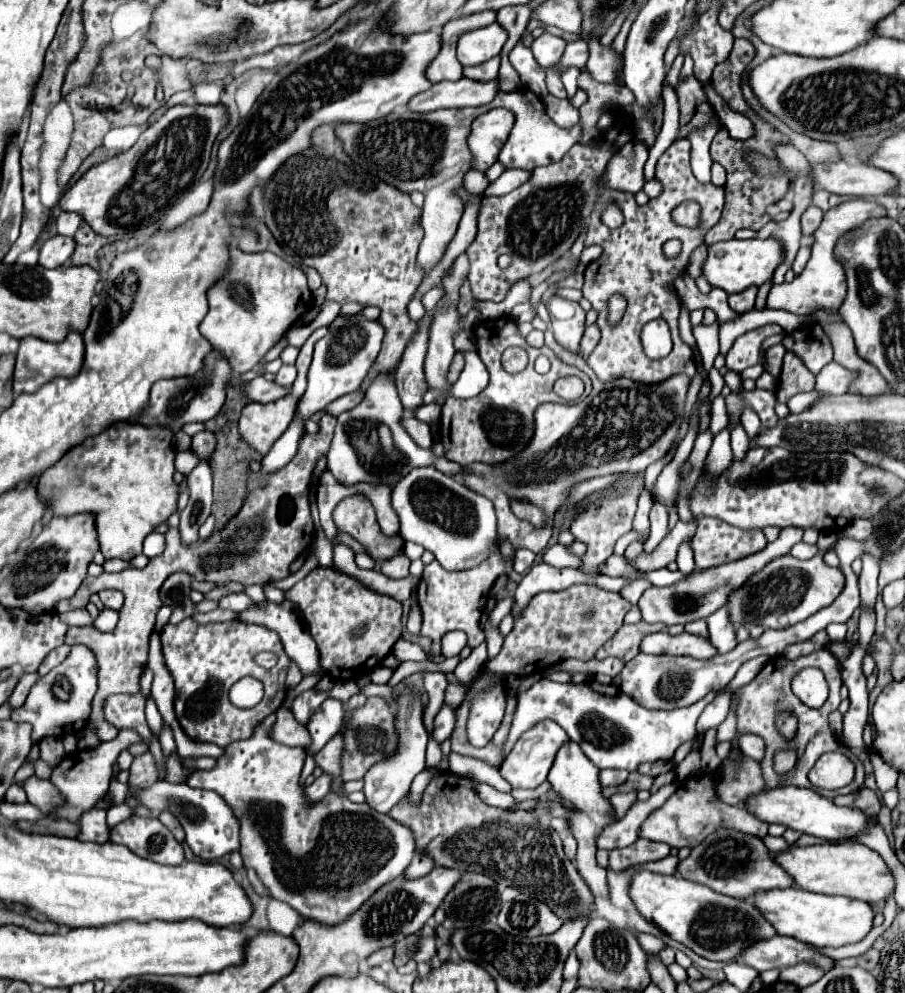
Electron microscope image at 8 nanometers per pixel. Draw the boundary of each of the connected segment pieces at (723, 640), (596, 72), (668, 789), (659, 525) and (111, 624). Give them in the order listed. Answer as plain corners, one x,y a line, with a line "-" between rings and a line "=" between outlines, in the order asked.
725,606
713,612
713,616
707,618
707,628
709,628
709,640
719,648
719,654
729,652
737,646
735,642
735,628
729,622
=
531,19
526,30
532,32
535,28
543,28
549,34
561,36
565,42
573,42
573,40
585,40
589,44
589,60
587,60
587,70
591,72
591,76
597,82
617,82
623,70
623,56
617,54
611,46
605,48
603,44
599,44
597,38
589,38
585,34
571,34
571,32
561,32
559,28
547,26
536,19
=
665,784
661,786
655,794
651,794
651,798
647,802
635,802
631,806
631,810
625,814
623,820
609,824
603,828
603,832
599,832
597,836
597,848
605,848
605,850
613,850
613,848
625,848
631,846
637,840
637,832
643,824
643,820
659,806
663,806
663,802
677,790
677,784
=
655,500
651,508
651,534
649,540
645,542
645,552
653,552
665,534
667,534
667,506
=
105,608
105,610
99,614
99,618
93,622
93,626
97,626
97,628
103,630
103,632
109,632
109,630
113,630
113,628
117,626
117,620
119,620
119,612

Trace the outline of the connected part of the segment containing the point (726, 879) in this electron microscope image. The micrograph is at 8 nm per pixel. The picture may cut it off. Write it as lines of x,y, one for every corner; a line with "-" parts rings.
717,830
709,834
701,844
697,844
689,858
679,862
677,874
681,878
705,884
715,892
749,900
759,890
773,890
773,888
791,888
793,878
777,864
775,856
767,850
759,836
749,836
737,830

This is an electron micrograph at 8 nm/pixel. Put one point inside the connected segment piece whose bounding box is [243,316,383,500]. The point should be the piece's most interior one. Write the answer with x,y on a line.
341,360

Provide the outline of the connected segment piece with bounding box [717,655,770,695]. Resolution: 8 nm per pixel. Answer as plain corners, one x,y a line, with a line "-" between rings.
765,655
758,656
757,658
753,658
747,661
743,666
739,668
733,680
726,686
726,688
719,690
717,695
721,692
729,691
731,693
735,692
739,687
742,687
760,672
760,670
767,664
769,661
769,657

